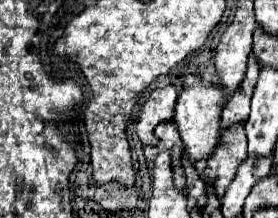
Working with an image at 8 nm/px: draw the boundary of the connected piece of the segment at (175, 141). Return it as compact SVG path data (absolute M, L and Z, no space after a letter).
M173 121L161 123L161 125L155 127L155 135L163 143L163 149L169 149L169 153L173 153L173 175L175 175L177 187L183 189L185 187L185 173L183 173L183 165L181 165L183 141L181 141L181 137L177 133L177 127L173 125Z

